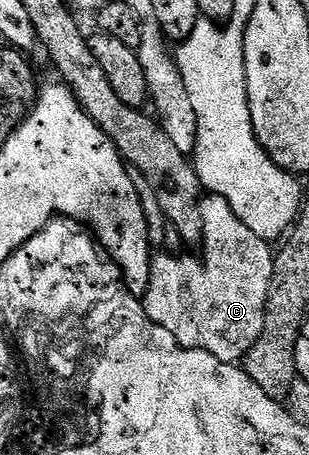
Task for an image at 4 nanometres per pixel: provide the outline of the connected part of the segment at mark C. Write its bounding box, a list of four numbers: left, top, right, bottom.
[142,195,274,364]

